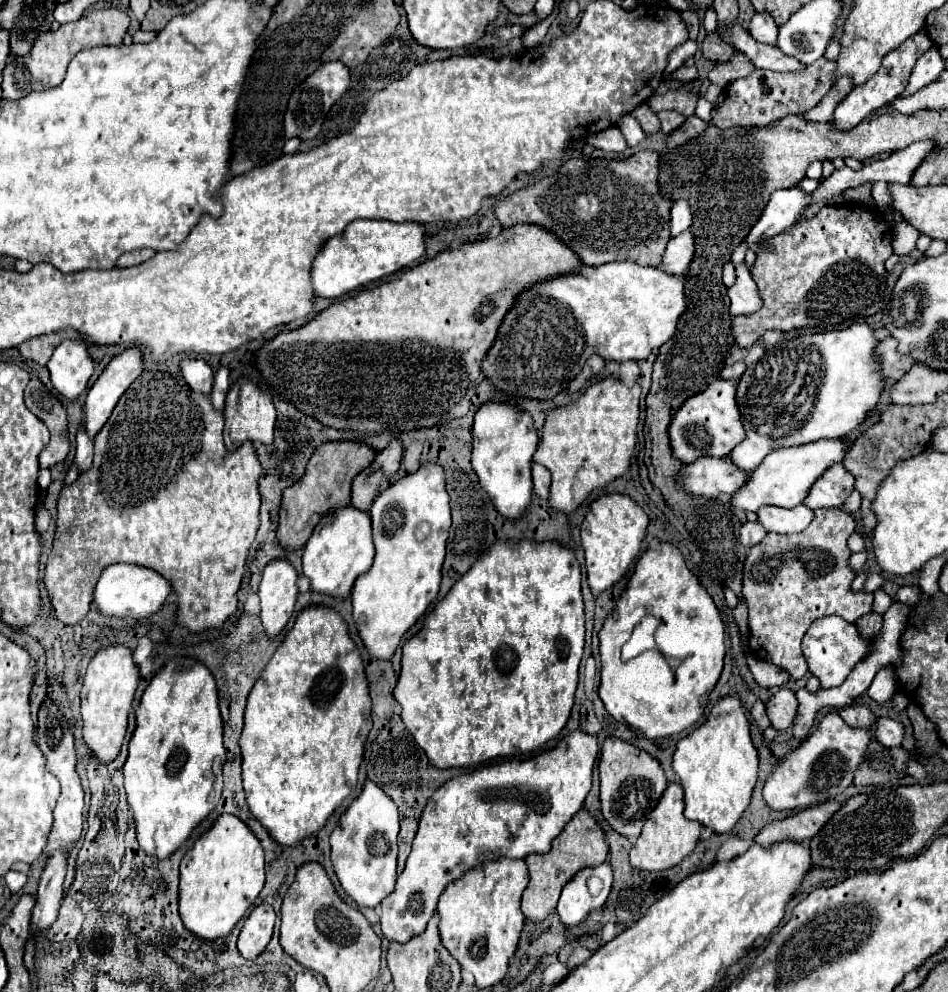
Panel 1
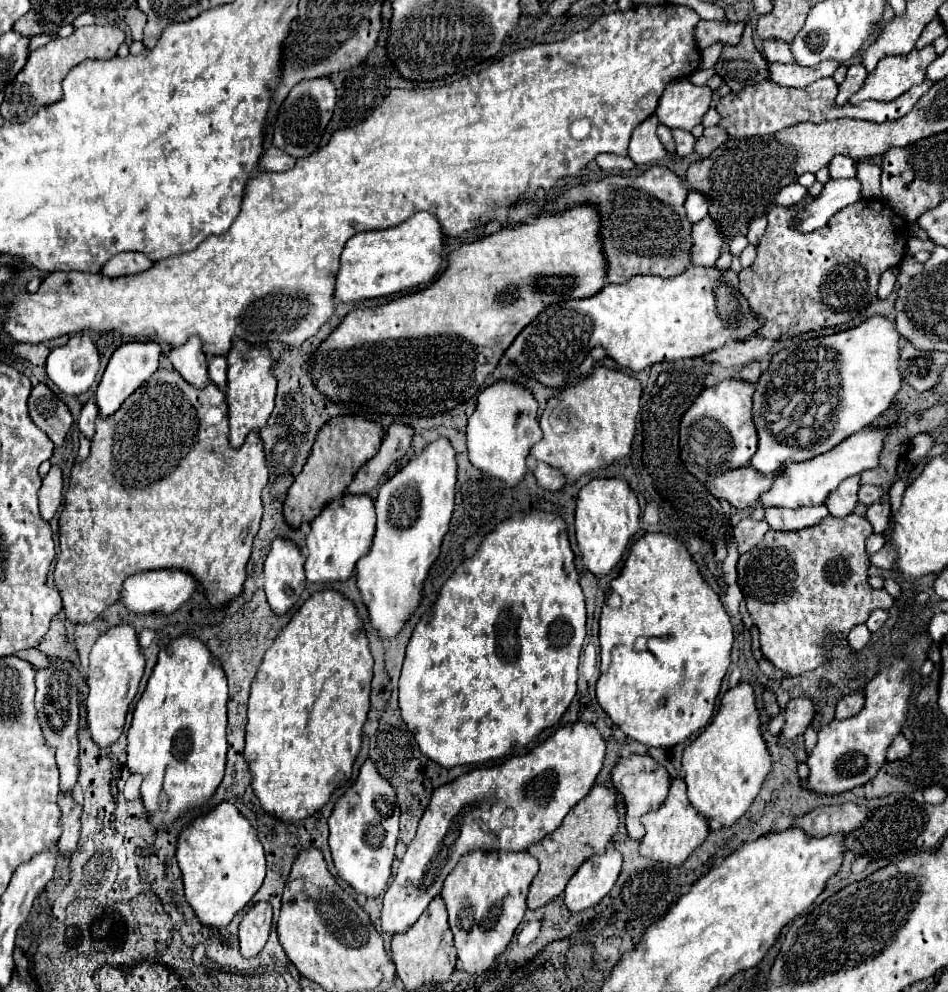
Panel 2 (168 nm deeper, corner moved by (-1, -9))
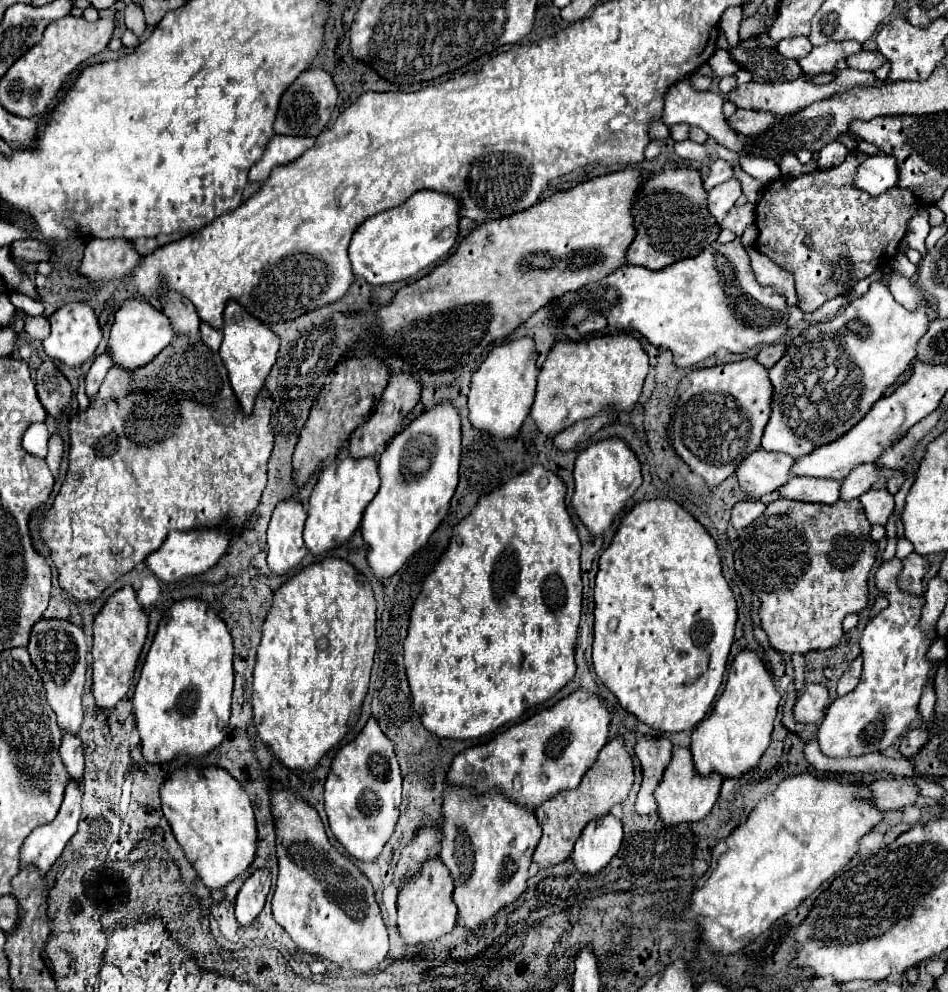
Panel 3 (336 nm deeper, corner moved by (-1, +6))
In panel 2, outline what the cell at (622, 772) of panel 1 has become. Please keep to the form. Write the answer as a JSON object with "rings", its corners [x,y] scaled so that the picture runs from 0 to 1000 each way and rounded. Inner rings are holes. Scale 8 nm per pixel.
{"rings":[[[666,761],[666,763],[655,763],[651,771],[645,777],[645,787],[647,793],[659,803],[659,814],[661,814],[661,838],[666,846],[676,846],[680,842],[680,834],[676,832],[676,824],[689,816],[693,816],[699,809],[699,803],[704,803],[708,783],[701,777],[699,771],[695,771],[689,763],[685,761]]]}

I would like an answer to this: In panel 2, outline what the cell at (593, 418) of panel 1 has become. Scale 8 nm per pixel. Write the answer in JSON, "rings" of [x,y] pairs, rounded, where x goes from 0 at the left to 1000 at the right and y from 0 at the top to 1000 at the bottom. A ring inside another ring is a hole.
{"rings":[[[628,370],[619,380],[613,380],[609,386],[581,398],[569,422],[573,441],[562,449],[560,459],[566,465],[592,473],[598,487],[607,487],[613,479],[657,463],[666,455],[670,422],[676,410],[674,402],[674,382],[653,372]]]}

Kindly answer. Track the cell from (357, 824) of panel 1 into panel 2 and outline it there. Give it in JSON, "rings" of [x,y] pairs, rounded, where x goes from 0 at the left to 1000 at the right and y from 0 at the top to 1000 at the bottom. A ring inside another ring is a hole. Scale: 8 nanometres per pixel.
{"rings":[[[387,765],[374,789],[360,801],[347,824],[347,854],[358,884],[377,900],[398,904],[412,884],[415,856],[421,840],[421,809],[415,791]]]}

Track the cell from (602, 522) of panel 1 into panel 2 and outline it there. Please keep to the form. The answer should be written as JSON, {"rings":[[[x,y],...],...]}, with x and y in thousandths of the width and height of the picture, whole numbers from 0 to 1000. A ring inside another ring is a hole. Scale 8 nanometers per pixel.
{"rings":[[[632,481],[611,493],[607,513],[607,539],[617,572],[632,580],[640,580],[657,561],[664,543],[674,535],[674,507],[664,487],[655,481]]]}

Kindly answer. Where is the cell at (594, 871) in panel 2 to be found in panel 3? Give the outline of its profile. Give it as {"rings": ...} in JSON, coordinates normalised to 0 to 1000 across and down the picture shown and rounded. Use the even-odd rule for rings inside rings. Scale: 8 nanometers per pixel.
{"rings":[[[647,821],[621,829],[611,847],[607,849],[607,857],[602,861],[609,879],[613,881],[634,879],[653,859],[655,847],[657,835]]]}

